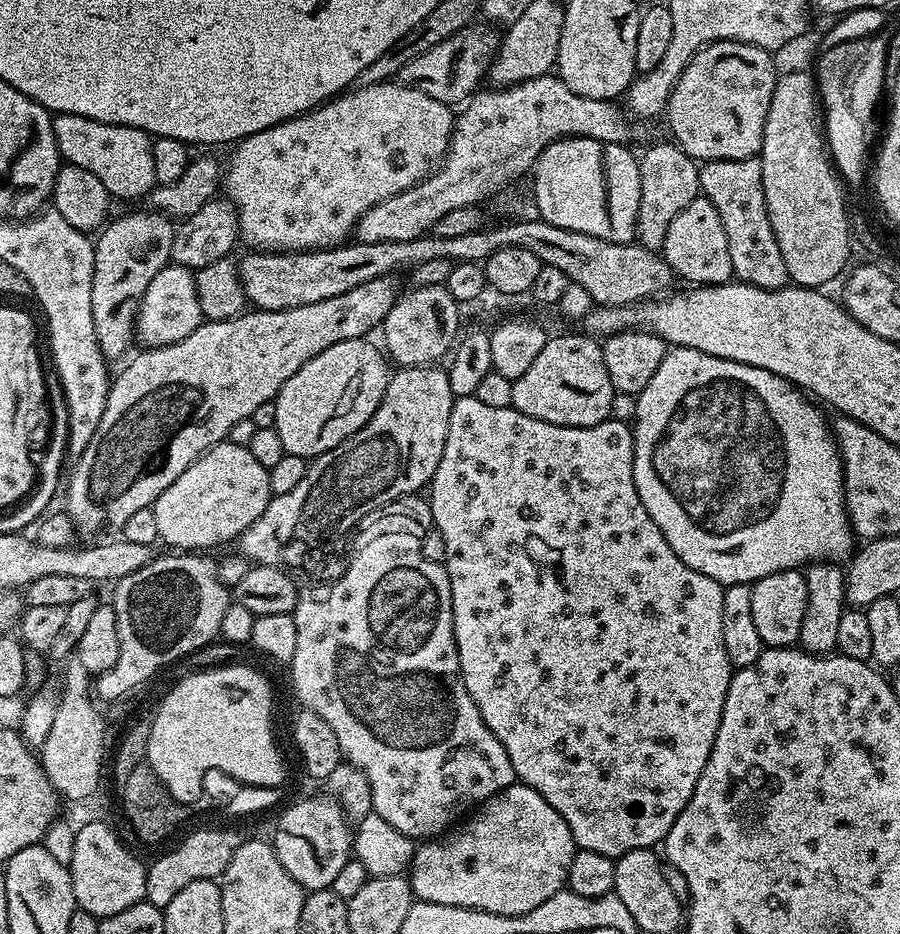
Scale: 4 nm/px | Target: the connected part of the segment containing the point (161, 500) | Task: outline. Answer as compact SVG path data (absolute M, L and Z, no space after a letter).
M216 444L209 452L203 452L199 458L152 504L154 519L158 525L158 534L163 543L168 543L172 550L210 550L214 544L224 544L227 540L235 541L254 521L266 510L269 500L273 497L270 490L268 469L263 468L254 454L243 444Z

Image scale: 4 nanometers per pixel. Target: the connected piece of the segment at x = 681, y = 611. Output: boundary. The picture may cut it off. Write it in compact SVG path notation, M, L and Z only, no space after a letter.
M457 396L453 399L450 410L450 430L446 430L446 450L442 450L442 462L438 462L438 470L434 474L430 485L432 500L430 499L430 520L436 523L440 531L440 540L444 543L444 557L442 563L450 578L450 598L454 610L454 642L458 646L458 662L460 673L466 682L466 690L470 690L470 698L474 698L474 706L478 706L478 714L482 714L482 722L502 742L506 754L510 758L510 766L514 766L516 778L519 783L530 786L562 814L566 826L570 826L570 834L574 838L577 848L595 850L598 854L606 854L610 857L621 856L630 850L639 848L655 849L663 845L670 826L682 814L686 802L694 794L694 786L698 786L698 778L706 766L706 758L710 758L710 750L714 746L714 738L718 734L718 722L722 722L722 706L726 702L726 690L732 681L734 671L730 658L726 658L726 642L722 642L722 598L725 585L714 582L714 578L706 578L706 574L698 574L674 550L670 550L670 542L654 526L654 518L646 514L646 506L642 506L642 498L638 498L638 490L634 486L634 432L625 421L606 419L600 424L586 426L585 428L571 428L570 426L558 426L550 422L542 422L538 418L530 418L522 414L517 408L503 408L502 406L486 406L478 402L474 396Z

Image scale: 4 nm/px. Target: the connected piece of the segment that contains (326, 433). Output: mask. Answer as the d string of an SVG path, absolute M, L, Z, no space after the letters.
M361 338L338 342L322 354L310 358L292 377L282 386L282 390L274 401L276 406L275 430L278 438L282 438L285 453L290 456L315 458L326 450L338 446L346 438L350 438L378 410L382 402L382 394L386 394L390 364L385 353L379 347L371 344L371 339Z

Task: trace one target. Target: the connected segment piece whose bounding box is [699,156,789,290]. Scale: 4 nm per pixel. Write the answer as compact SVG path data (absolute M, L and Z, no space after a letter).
M751 156L745 160L705 160L699 169L700 191L707 200L714 202L714 210L718 210L718 218L722 218L722 227L726 230L733 277L741 284L753 284L766 290L785 287L789 283L788 271L782 250L778 250L778 238L774 238L774 230L770 226L759 159Z

